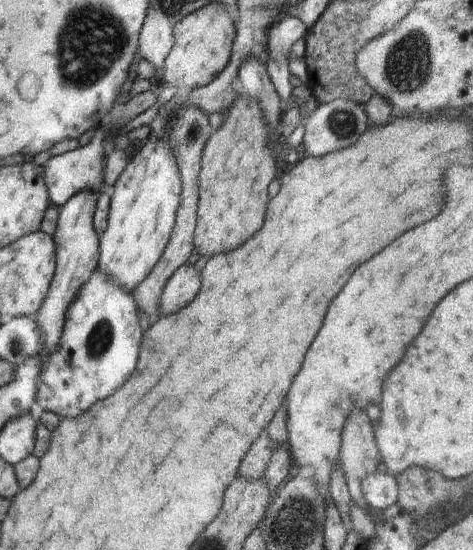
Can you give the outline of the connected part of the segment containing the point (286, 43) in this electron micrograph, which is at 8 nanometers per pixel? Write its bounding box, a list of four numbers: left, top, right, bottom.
[266,16,306,101]

